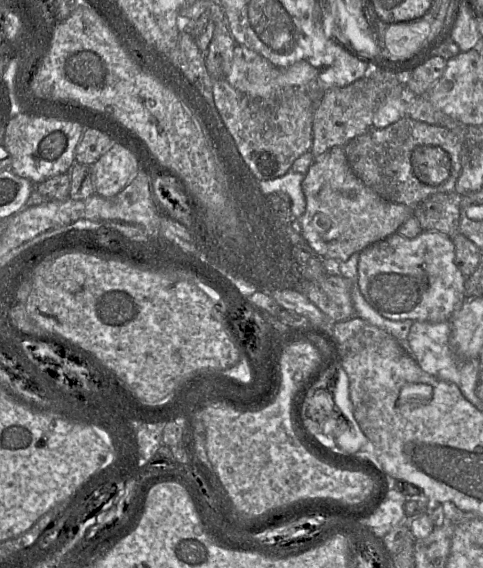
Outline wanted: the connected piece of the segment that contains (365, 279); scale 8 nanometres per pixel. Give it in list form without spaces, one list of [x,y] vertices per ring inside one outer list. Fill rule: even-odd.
[[[422,231],[409,239],[396,232],[360,253],[358,286],[369,305],[387,319],[449,322],[465,300],[466,277],[455,265],[454,259],[455,246],[448,236]]]

